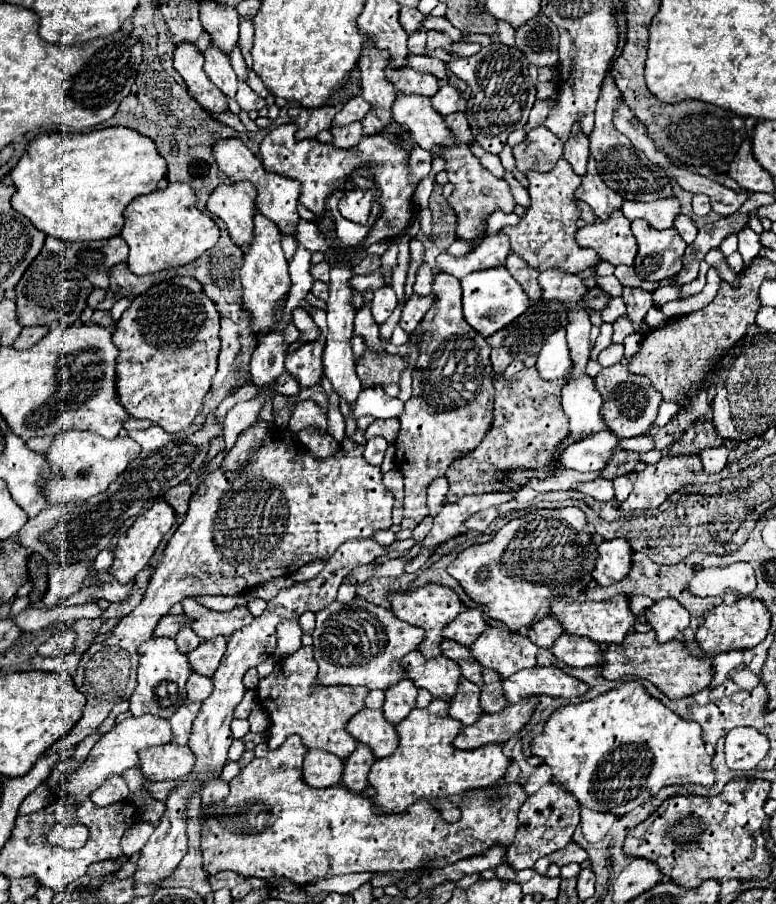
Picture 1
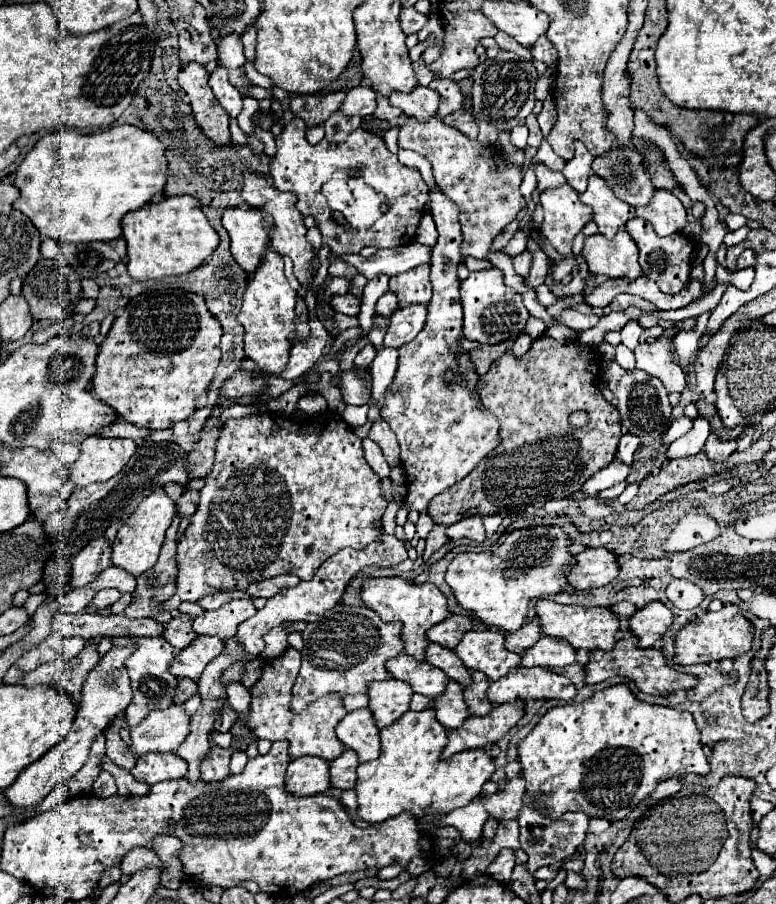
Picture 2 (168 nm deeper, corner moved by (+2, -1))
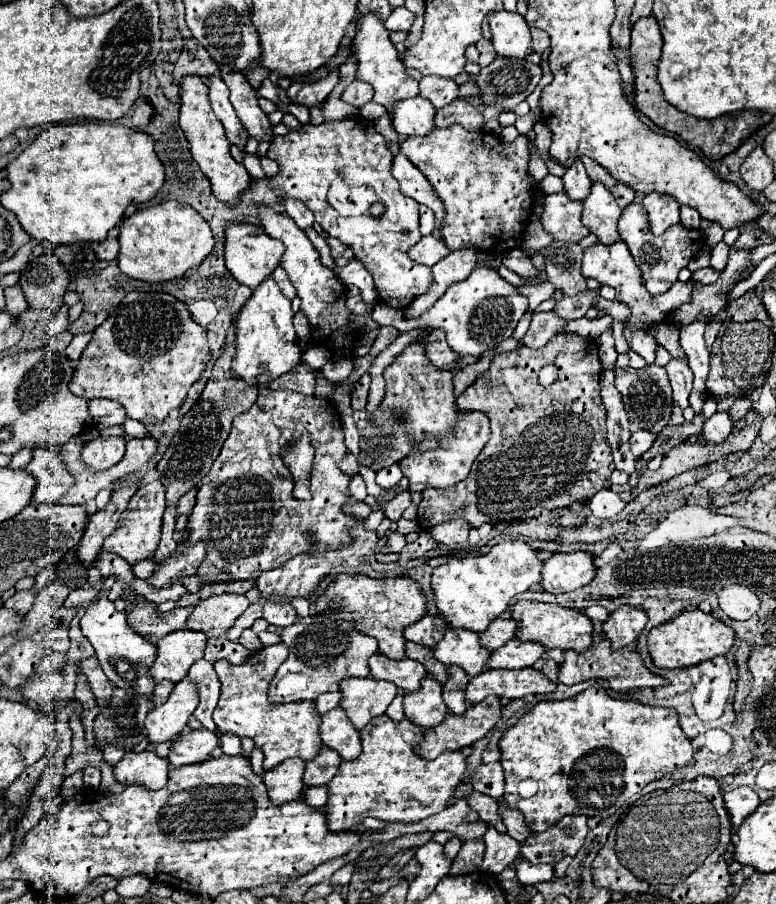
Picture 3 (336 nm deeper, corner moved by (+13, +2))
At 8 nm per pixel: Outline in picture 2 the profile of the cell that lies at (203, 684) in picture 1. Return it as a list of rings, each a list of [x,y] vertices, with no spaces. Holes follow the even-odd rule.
[[[181,678],[181,680],[179,680],[179,686],[177,686],[175,702],[181,704],[181,702],[189,700],[193,694],[197,694],[197,682],[191,680],[191,678]]]

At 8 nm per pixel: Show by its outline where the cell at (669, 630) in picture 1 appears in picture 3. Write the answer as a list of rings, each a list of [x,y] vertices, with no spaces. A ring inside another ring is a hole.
[[[624,605],[608,615],[608,619],[602,625],[602,633],[610,639],[612,649],[634,649],[636,639],[646,625],[646,619],[648,617],[644,611]]]

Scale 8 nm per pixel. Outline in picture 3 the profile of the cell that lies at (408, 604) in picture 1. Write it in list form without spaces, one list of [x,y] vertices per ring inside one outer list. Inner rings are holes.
[[[338,575],[316,599],[318,615],[338,615],[338,619],[350,619],[356,631],[362,631],[378,641],[378,653],[390,659],[404,657],[402,631],[424,617],[426,599],[418,589],[418,583],[410,577],[372,579],[366,575]]]

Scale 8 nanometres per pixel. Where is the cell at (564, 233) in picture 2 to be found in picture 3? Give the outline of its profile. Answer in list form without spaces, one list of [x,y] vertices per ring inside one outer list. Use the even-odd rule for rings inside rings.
[[[554,193],[544,197],[544,213],[542,225],[548,233],[558,241],[578,243],[582,237],[590,235],[590,231],[580,221],[582,203],[568,199],[566,193]]]

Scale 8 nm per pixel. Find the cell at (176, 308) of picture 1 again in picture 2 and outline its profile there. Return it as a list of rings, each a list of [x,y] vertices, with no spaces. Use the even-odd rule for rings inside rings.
[[[157,290],[143,292],[129,300],[123,314],[115,318],[97,356],[97,370],[91,392],[101,402],[109,404],[123,420],[151,430],[173,428],[175,422],[189,420],[195,412],[195,400],[207,392],[213,374],[219,366],[221,324],[209,314],[205,298],[187,290]]]

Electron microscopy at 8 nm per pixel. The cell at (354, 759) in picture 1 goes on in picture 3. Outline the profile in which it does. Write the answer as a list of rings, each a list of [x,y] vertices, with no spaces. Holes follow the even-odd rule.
[[[322,747],[320,753],[306,763],[306,771],[302,779],[306,785],[326,785],[336,775],[340,763],[342,759],[336,751]]]

